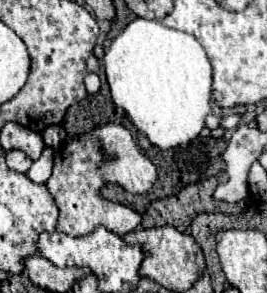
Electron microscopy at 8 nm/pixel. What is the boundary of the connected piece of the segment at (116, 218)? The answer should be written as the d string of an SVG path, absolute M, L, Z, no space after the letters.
M106 124L90 134L72 138L56 152L54 170L46 182L60 210L56 230L70 236L86 236L96 226L104 226L118 236L132 232L142 222L142 216L126 205L104 200L100 188L106 182L118 182L132 194L146 194L156 182L156 166L138 150L132 134L120 124Z

